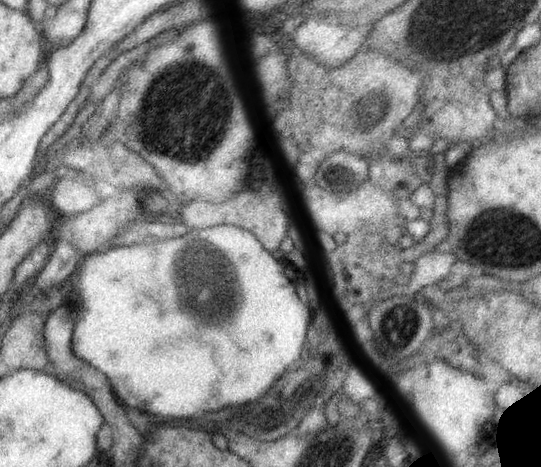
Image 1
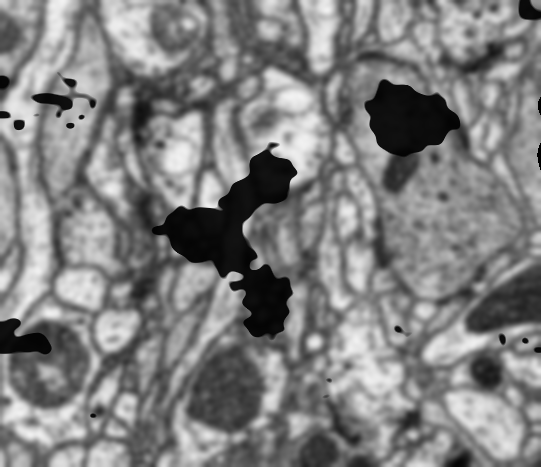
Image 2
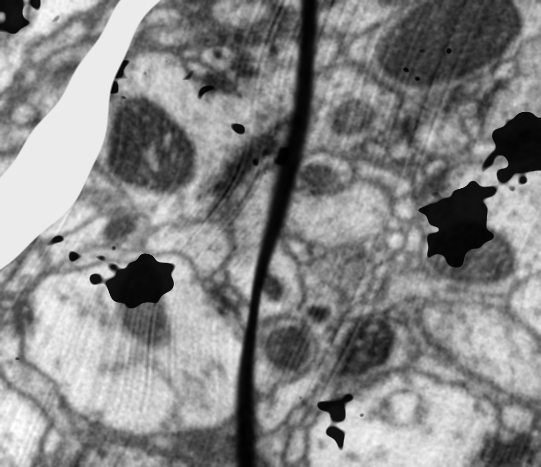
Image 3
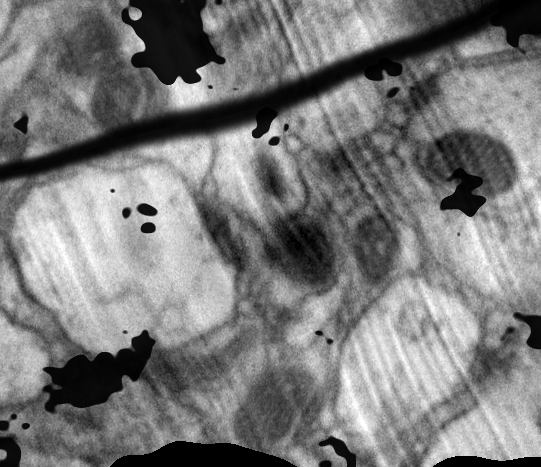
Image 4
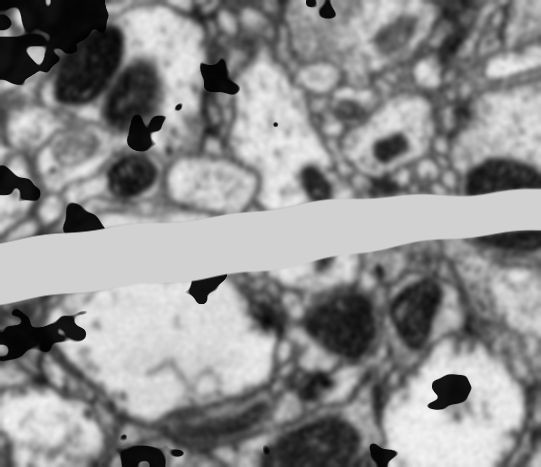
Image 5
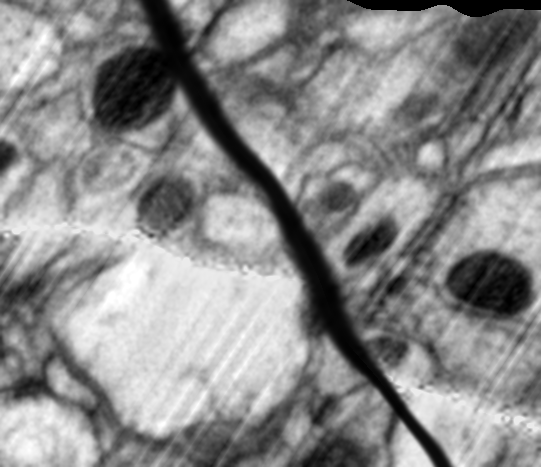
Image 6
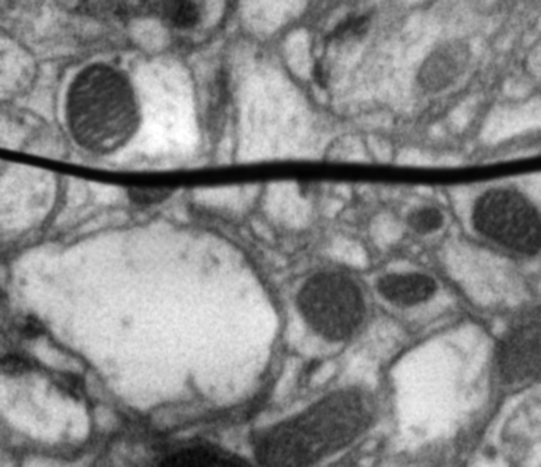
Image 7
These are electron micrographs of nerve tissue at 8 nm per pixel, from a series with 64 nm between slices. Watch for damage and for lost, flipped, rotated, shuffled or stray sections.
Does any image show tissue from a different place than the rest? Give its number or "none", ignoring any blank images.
2

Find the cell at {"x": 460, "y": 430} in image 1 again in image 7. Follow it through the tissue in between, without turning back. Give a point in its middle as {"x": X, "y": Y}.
{"x": 440, "y": 387}

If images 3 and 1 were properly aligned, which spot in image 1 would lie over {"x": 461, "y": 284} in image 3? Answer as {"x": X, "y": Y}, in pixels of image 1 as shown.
{"x": 492, "y": 270}

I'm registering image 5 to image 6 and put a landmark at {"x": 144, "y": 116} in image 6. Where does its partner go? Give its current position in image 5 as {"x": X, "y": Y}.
{"x": 99, "y": 93}

